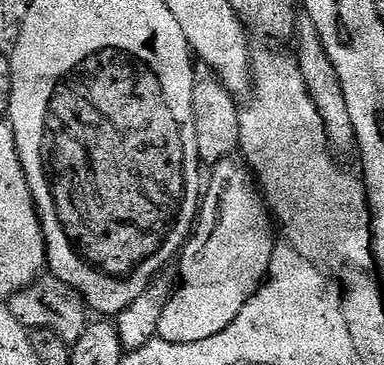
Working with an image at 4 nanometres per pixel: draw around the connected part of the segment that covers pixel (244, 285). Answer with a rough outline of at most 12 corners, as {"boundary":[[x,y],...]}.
{"boundary":[[243,157],[215,163],[158,336],[218,336],[278,239]]}

